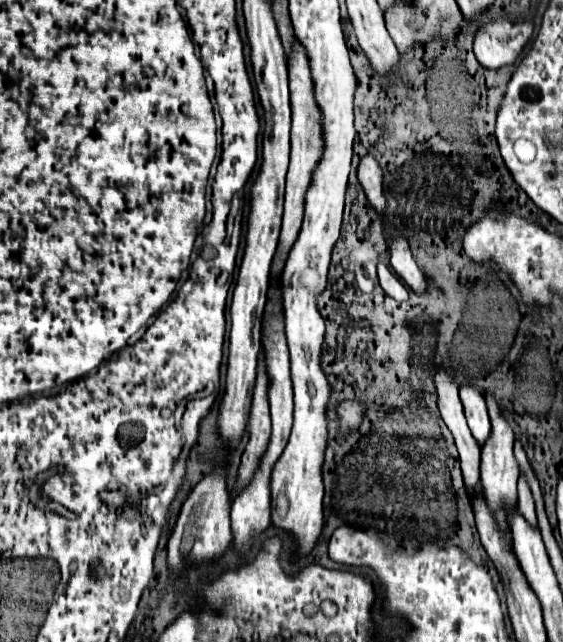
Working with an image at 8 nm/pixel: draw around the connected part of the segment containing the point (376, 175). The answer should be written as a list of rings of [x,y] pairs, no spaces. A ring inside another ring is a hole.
[[[368,155],[366,159],[360,161],[358,167],[358,181],[362,183],[368,201],[376,207],[376,209],[386,209],[386,201],[382,201],[382,173],[378,163],[374,163],[372,155]]]

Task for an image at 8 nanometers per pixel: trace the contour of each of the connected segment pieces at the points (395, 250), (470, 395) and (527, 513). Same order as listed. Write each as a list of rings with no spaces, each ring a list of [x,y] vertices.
[[[394,233],[394,237],[388,237],[388,241],[392,243],[392,269],[416,291],[416,293],[424,293],[426,291],[426,279],[422,275],[422,271],[418,269],[416,261],[412,259],[412,253],[410,253],[410,247],[408,247],[408,241],[406,237],[398,237],[398,233]]]
[[[468,385],[460,387],[460,399],[464,403],[464,413],[466,413],[466,419],[468,419],[468,427],[474,435],[474,439],[484,447],[490,433],[492,433],[486,401],[474,387],[468,387]]]
[[[520,475],[518,479],[518,511],[520,515],[530,523],[530,527],[536,527],[536,513],[534,513],[534,499],[532,493],[524,481],[524,477]]]

